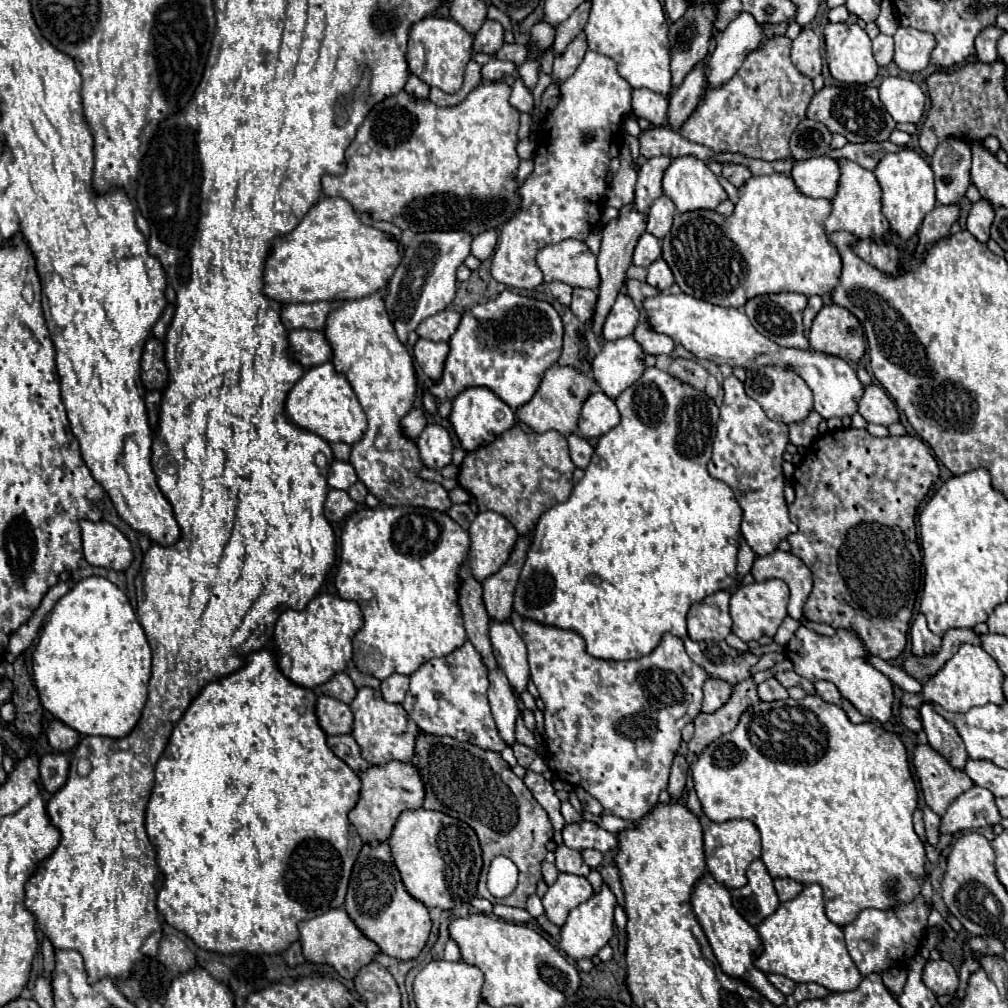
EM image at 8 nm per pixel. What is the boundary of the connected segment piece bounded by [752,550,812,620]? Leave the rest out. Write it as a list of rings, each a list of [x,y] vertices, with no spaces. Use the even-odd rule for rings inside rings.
[[[774,550],[772,554],[758,556],[752,566],[752,576],[756,582],[764,582],[768,578],[780,578],[790,588],[788,614],[794,620],[802,618],[802,608],[806,598],[812,592],[812,572],[800,558],[790,552]]]

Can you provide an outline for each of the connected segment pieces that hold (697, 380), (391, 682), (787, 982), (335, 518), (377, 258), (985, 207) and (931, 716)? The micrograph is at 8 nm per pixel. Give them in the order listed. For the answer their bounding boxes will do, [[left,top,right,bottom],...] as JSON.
[[668,358,708,390],[380,674,408,702],[768,974,796,994],[324,490,356,522],[264,198,402,304],[966,200,994,242],[920,704,968,770]]

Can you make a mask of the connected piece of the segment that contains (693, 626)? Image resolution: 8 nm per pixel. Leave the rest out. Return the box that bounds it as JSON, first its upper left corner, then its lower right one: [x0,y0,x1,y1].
[688,592,732,642]

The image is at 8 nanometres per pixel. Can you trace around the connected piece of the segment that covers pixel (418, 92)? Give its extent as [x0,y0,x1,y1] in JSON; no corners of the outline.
[404,74,430,98]

